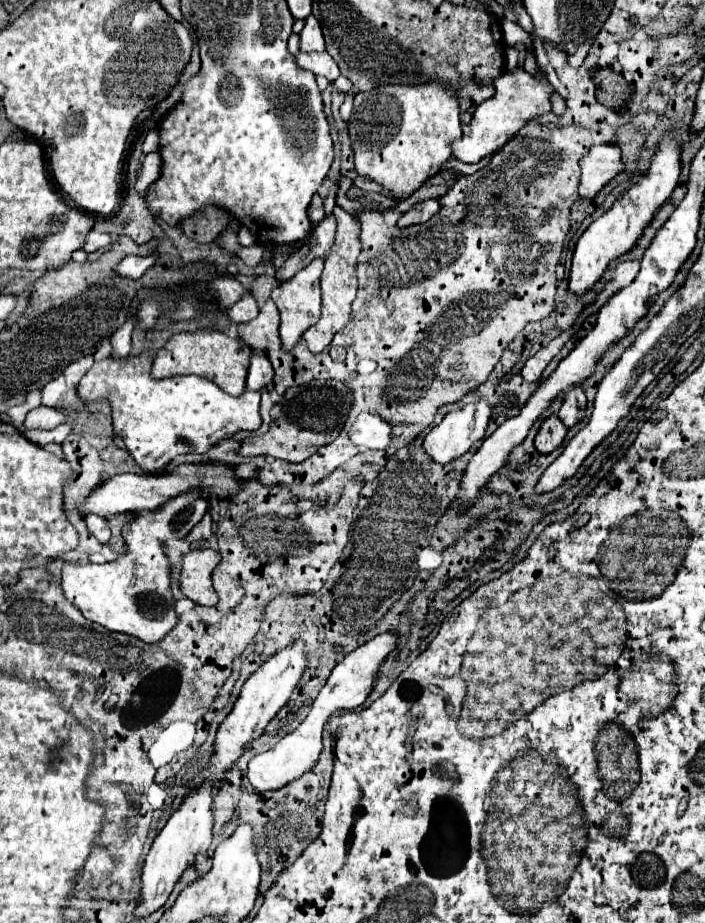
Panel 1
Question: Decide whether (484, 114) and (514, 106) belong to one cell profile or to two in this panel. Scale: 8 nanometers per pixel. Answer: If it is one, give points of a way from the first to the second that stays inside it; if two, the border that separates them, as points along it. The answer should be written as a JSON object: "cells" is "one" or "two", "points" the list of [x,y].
{"cells":"one","points":[[501,113]]}

